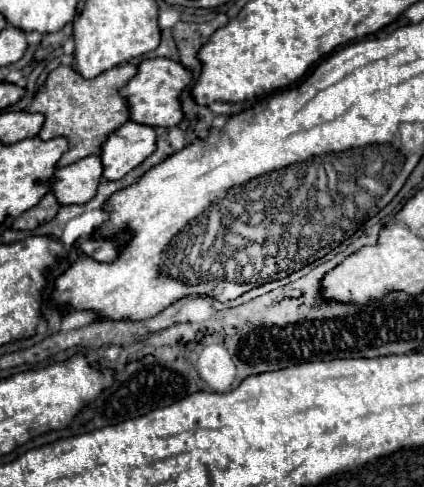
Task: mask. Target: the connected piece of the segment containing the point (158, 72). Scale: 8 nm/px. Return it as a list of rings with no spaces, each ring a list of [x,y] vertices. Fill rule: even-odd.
[[[156,57],[156,59],[142,61],[138,65],[136,75],[122,89],[118,89],[118,93],[128,101],[130,121],[150,127],[172,127],[178,125],[184,117],[178,103],[178,95],[190,81],[192,81],[192,73],[184,69],[178,61]]]

